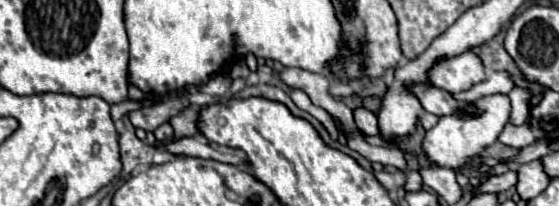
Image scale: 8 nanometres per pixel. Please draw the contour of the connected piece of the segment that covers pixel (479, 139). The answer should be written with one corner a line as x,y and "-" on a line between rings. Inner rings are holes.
494,93
494,95
484,95
472,105
478,109
478,113
468,113
464,109
452,113
452,115
442,115
438,119
438,125
426,133
424,139
424,151
428,159
434,165
448,167
448,169
458,169
458,167
470,167
470,161
488,145
492,145
504,125
510,121
510,97
504,93

